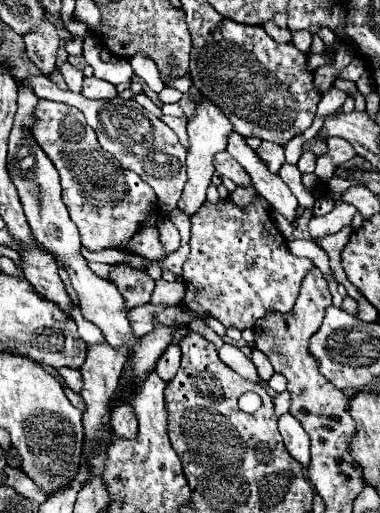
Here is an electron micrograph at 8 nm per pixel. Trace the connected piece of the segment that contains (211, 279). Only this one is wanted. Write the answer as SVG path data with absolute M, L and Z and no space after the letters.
M229 198L219 204L205 202L197 214L191 216L191 252L187 262L183 264L183 280L187 286L187 294L183 298L183 312L177 318L177 324L185 326L195 316L207 318L213 316L223 322L223 326L237 326L239 330L253 328L253 324L269 310L289 312L295 306L295 300L301 290L301 282L309 270L315 268L313 260L297 258L289 252L285 238L277 230L267 210L265 200L257 200L251 206L237 208Z

